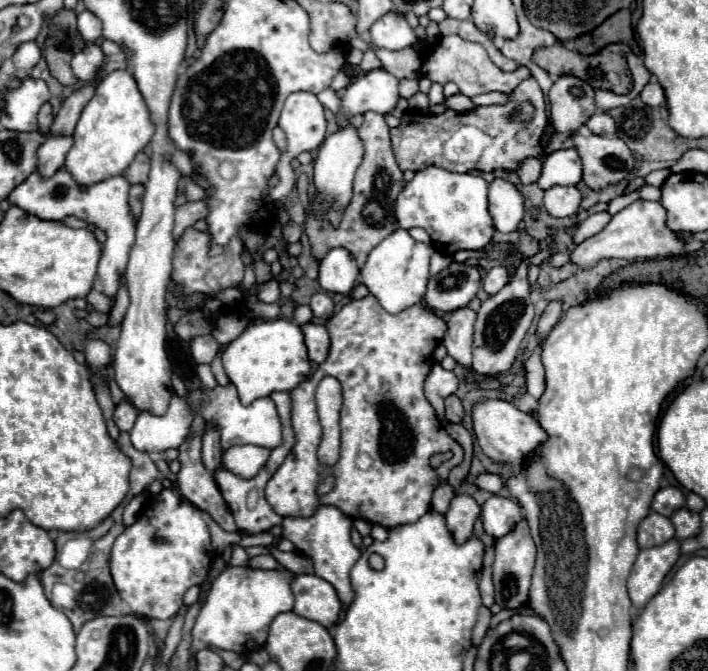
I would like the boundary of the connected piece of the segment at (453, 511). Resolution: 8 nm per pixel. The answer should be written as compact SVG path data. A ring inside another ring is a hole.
M466 494L454 496L450 510L446 514L446 524L448 524L452 538L458 544L466 542L472 536L472 528L474 528L478 514L480 514L480 506L476 504L472 496L466 496Z

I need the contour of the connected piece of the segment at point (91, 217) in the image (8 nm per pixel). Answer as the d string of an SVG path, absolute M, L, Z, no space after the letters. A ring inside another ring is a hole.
M60 168L50 178L42 178L34 170L20 186L16 186L10 192L8 200L10 200L10 204L18 206L26 214L32 214L40 220L64 222L68 216L76 216L76 218L84 220L86 224L92 224L92 226L104 230L106 240L98 263L97 277L101 283L100 291L114 298L116 290L118 290L118 280L120 280L122 272L126 270L128 252L134 246L136 224L132 220L134 216L132 216L130 206L128 206L128 190L130 190L130 182L126 182L126 178L122 174L110 176L102 182L96 182L90 186L82 186L72 178L72 174L66 168Z

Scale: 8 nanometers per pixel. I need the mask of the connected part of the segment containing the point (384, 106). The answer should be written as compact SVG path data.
M384 68L372 70L352 82L342 94L342 110L348 116L364 114L368 110L388 114L398 102L398 78Z

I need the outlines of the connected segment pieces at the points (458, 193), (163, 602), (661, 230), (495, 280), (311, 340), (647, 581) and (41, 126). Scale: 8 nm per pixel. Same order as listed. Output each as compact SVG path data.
M428 166L400 190L394 216L400 228L424 228L432 244L446 256L458 250L482 250L490 244L494 224L488 214L488 182L476 174L456 174L438 166Z
M170 488L156 494L150 508L116 538L110 574L120 598L132 608L132 614L168 620L182 608L186 590L204 582L212 558L214 552L202 510L186 502L178 490Z
M636 200L624 210L620 210L612 220L606 224L604 230L594 234L592 238L584 240L574 248L572 262L586 270L594 268L604 258L626 258L626 260L652 260L656 256L678 256L684 248L684 242L678 238L676 232L668 230L666 226L666 210L660 202L646 202Z
M494 266L488 270L488 274L484 278L484 290L488 294L496 294L498 290L502 290L502 286L506 286L508 280L510 280L508 270L504 266Z
M302 324L302 334L304 334L304 344L308 348L308 358L312 362L324 362L328 356L328 346L330 346L330 338L328 338L328 330L326 326L320 324Z
M670 540L662 546L640 550L634 568L628 576L628 594L636 610L642 610L646 602L660 590L666 574L672 570L678 556L678 540Z
M44 104L44 106L40 108L40 114L38 114L38 132L40 132L40 134L48 134L52 122L54 122L52 108L50 108L50 104Z

